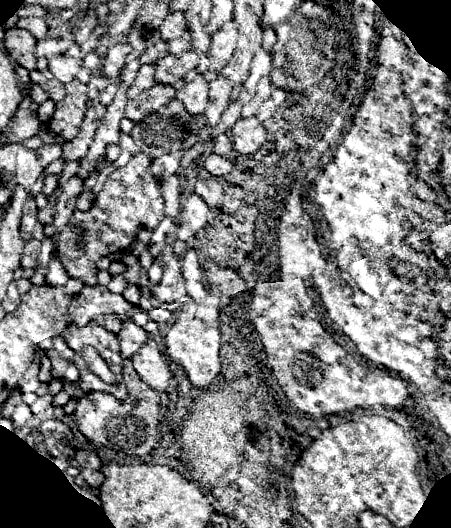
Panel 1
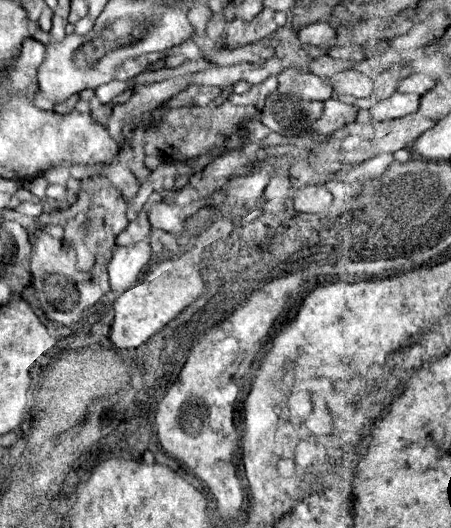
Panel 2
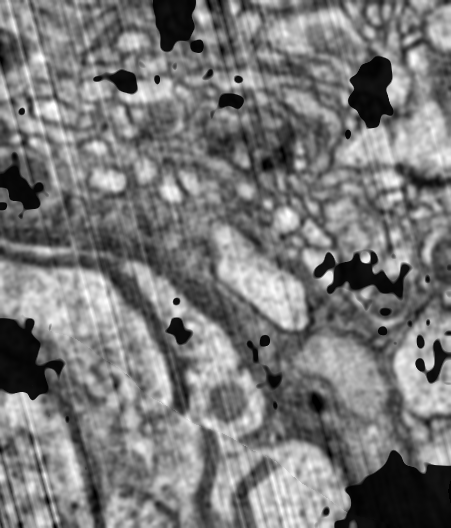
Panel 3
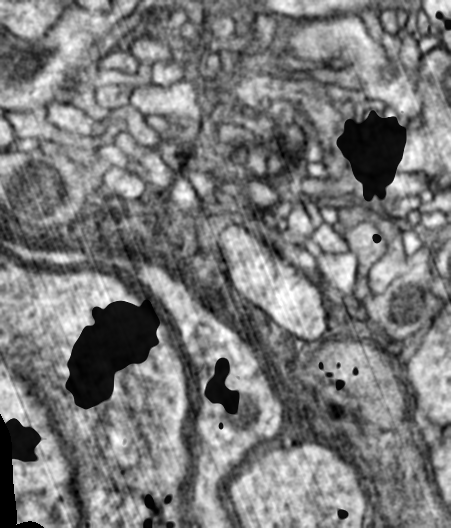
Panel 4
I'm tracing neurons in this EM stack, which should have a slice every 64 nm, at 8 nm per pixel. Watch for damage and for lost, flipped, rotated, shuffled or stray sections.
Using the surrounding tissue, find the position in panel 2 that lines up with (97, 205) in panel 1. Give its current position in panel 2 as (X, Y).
(192, 109)

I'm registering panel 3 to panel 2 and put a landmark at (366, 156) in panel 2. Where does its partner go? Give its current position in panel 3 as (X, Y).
(54, 139)

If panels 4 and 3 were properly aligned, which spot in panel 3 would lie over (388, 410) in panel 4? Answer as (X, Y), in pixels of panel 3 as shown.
(373, 404)

